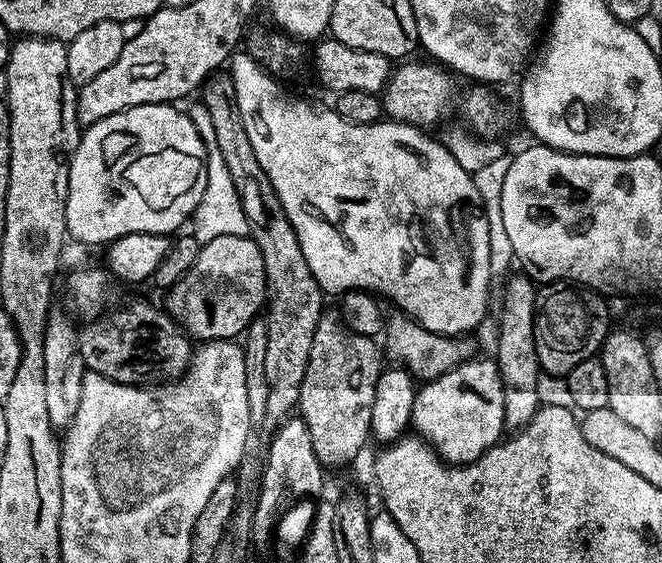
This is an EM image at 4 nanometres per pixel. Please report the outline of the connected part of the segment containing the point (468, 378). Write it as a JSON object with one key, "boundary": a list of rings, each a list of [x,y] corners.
{"boundary":[[[470,359],[438,378],[421,383],[414,398],[411,427],[415,435],[450,464],[474,462],[500,443],[506,432],[500,371],[495,359],[480,359]]]}

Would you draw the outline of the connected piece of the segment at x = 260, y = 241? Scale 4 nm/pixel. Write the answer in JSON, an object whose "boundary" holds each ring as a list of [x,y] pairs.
{"boundary":[[[213,75],[202,88],[204,108],[212,123],[210,138],[218,150],[222,150],[222,159],[226,161],[226,170],[230,170],[234,190],[238,190],[238,202],[242,202],[242,214],[246,214],[248,235],[258,250],[262,250],[262,266],[266,266],[268,349],[265,376],[269,397],[264,418],[256,432],[260,444],[266,446],[280,425],[297,409],[306,362],[310,362],[310,342],[314,342],[314,330],[326,308],[326,293],[318,286],[318,278],[310,274],[310,265],[302,255],[298,234],[294,234],[294,226],[290,226],[290,218],[286,218],[286,210],[282,210],[282,202],[278,202],[278,194],[274,186],[270,186],[270,178],[266,178],[266,170],[262,170],[254,154],[246,126],[242,126],[242,114],[238,114],[232,81],[227,75],[220,75]]]}

